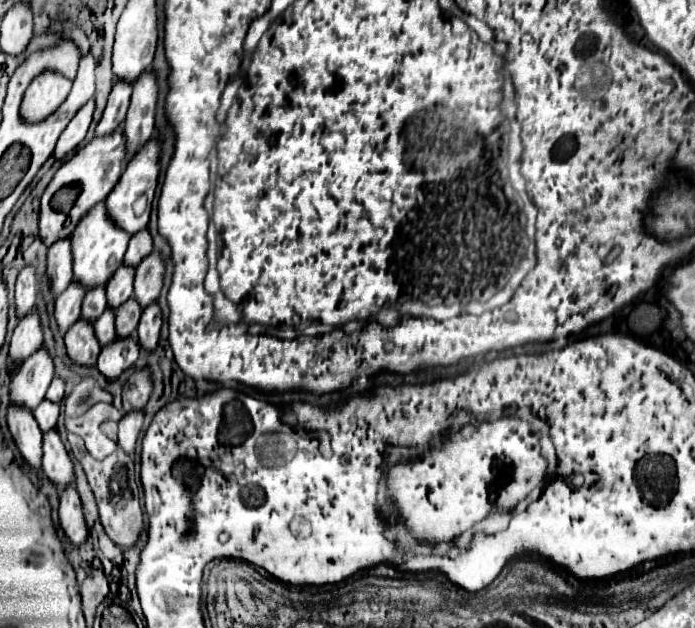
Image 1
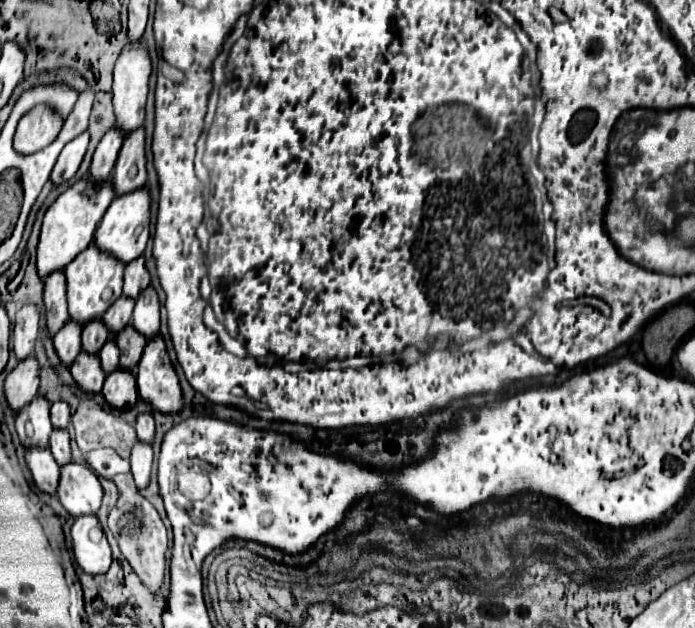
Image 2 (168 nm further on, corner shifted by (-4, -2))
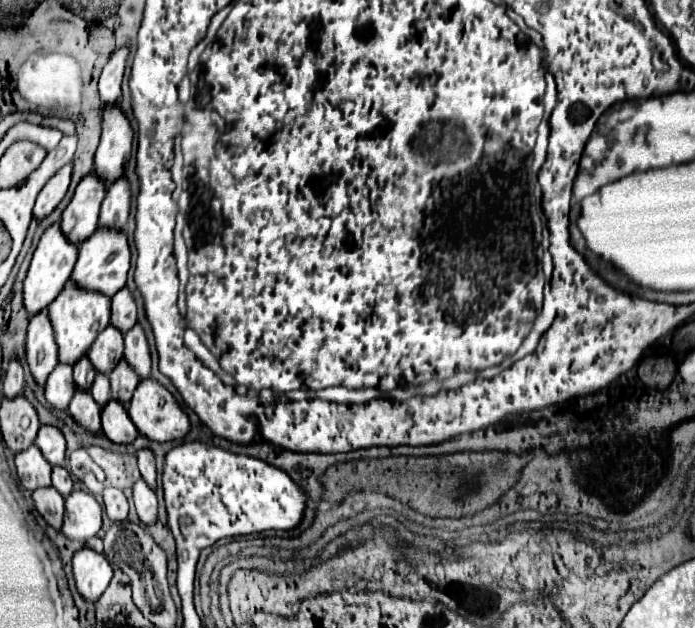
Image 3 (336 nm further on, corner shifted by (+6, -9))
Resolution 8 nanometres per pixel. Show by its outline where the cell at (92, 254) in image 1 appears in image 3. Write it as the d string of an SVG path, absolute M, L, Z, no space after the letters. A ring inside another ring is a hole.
M67 282L63 292L55 298L55 302L49 306L49 320L55 332L55 342L59 346L59 362L61 364L77 364L81 356L87 356L93 340L109 326L109 306L111 300L107 296L101 296L97 292L85 292L73 282Z

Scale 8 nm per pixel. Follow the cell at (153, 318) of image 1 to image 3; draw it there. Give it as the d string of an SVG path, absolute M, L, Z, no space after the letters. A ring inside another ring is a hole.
M153 378L149 380L141 380L131 402L129 402L129 416L133 420L133 424L137 426L137 430L147 436L149 440L155 440L155 442L173 442L173 440L181 440L189 430L191 430L191 424L189 424L189 418L187 414L179 408L177 400L161 386L157 384Z

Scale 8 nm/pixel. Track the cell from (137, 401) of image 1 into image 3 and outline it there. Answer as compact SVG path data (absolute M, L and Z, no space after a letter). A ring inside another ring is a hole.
M139 450L137 460L139 460L139 470L141 470L143 480L151 488L157 488L157 468L155 468L155 456L153 456L153 452L151 450Z

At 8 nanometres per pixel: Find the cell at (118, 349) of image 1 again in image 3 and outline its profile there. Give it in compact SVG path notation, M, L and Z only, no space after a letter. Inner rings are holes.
M111 400L103 408L101 420L103 420L103 434L113 444L129 444L139 436L137 428L131 424L131 418L127 416L125 406L119 404L117 400Z

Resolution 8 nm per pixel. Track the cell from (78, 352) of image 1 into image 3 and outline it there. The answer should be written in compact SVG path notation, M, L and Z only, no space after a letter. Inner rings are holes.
M75 390L75 396L69 404L69 414L79 426L89 430L93 436L101 434L101 412L97 402L89 396L89 392Z

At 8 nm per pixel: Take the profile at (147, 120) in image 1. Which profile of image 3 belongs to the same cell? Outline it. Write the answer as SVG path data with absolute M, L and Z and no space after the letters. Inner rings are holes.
M119 178L107 192L103 204L101 204L101 218L99 226L101 228L111 228L111 230L123 230L127 224L129 216L129 184L125 178Z

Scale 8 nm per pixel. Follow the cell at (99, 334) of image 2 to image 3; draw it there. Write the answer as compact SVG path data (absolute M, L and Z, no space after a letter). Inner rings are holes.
M81 358L75 366L73 366L73 376L75 376L75 386L79 390L89 390L93 384L93 376L95 376L95 368L91 366L89 358Z

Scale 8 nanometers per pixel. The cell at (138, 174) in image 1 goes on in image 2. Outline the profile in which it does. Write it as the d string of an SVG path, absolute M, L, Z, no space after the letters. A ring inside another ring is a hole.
M143 185L143 189L137 189L135 193L123 193L123 197L115 197L111 201L99 229L95 231L95 243L109 255L121 259L123 263L129 263L137 259L147 245L149 223L151 223L151 195L149 187Z

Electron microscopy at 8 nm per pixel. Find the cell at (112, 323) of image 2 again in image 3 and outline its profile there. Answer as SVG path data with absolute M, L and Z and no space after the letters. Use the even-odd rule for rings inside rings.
M109 326L97 336L95 344L91 346L89 360L97 372L109 376L117 366L117 362L121 362L121 358L123 358L123 334L117 332L117 328Z

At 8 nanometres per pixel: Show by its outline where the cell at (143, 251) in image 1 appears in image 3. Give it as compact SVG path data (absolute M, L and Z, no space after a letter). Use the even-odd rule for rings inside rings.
M123 288L111 298L111 326L117 328L121 334L125 334L135 324L137 324L135 302L133 302L129 290Z

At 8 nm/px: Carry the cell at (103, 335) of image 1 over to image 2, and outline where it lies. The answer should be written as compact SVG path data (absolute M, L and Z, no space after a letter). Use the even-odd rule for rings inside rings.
M109 337L107 345L103 345L103 349L99 351L99 359L101 359L101 365L103 365L105 373L111 373L119 367L119 347L117 347L115 339Z

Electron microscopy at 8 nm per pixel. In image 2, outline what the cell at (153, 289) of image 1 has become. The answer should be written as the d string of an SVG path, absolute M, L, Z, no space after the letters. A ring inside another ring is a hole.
M149 285L135 301L133 327L147 339L159 331L159 297L153 285Z

